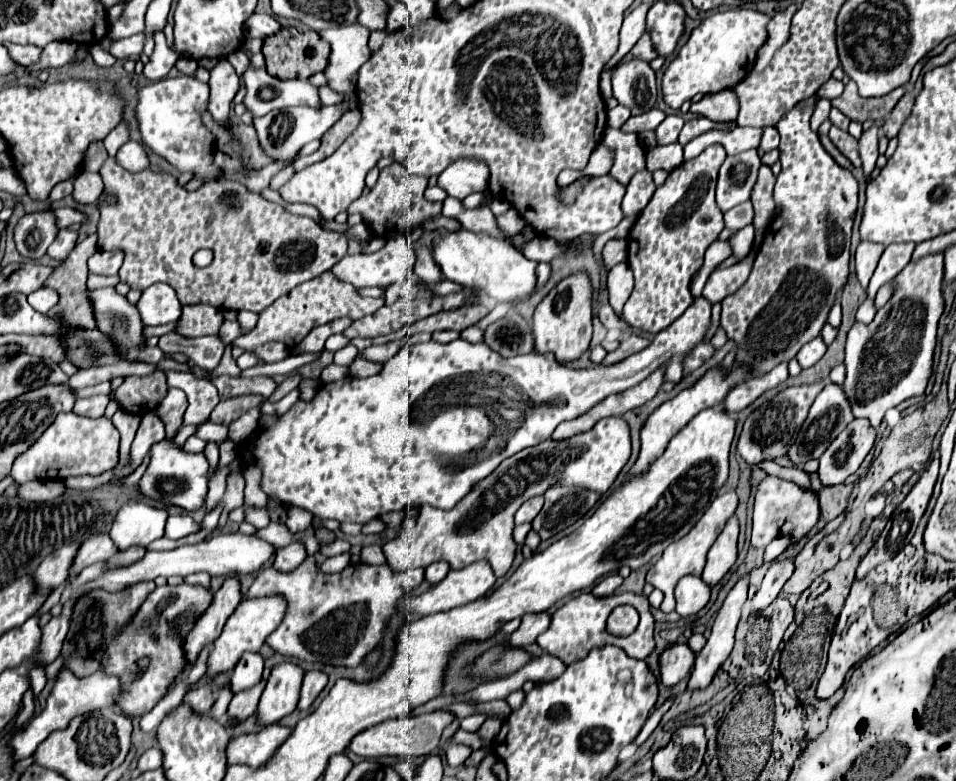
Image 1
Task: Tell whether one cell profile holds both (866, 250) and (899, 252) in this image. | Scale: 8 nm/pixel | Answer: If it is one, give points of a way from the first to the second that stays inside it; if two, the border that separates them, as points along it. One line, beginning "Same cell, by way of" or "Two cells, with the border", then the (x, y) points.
Two cells, with the border (867, 290), (871, 278), (873, 277), (874, 271), (878, 266), (880, 257), (884, 254), (884, 251), (886, 250), (886, 246)

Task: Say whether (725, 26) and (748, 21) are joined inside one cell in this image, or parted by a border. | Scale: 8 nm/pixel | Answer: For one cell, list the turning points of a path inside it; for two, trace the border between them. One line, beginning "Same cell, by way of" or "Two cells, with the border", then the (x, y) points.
Same cell, by way of (729, 33), (751, 25)

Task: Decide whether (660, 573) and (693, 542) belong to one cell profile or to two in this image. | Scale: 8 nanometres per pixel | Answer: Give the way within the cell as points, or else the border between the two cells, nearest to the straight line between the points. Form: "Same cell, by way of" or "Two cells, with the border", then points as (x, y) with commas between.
Same cell, by way of (678, 557)

